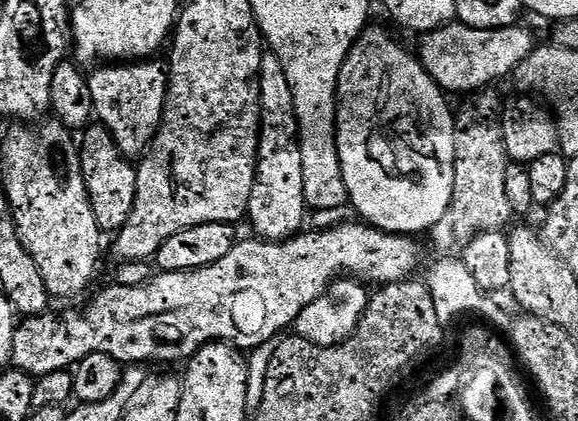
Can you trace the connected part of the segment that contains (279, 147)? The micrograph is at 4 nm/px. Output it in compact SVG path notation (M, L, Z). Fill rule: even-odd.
M273 52L261 58L261 122L259 124L258 164L249 195L247 219L259 239L278 242L293 239L308 216L304 194L304 175L299 167L302 160L298 115L291 84L283 62Z

